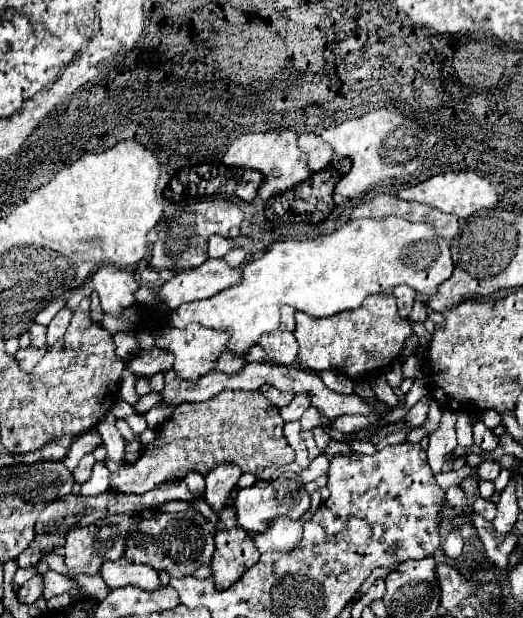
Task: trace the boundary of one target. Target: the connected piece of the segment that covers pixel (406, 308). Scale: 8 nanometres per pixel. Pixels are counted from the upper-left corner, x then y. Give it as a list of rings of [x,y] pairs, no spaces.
[[[399,286],[393,290],[393,296],[397,298],[397,310],[399,310],[399,316],[407,318],[413,310],[413,302],[415,302],[415,290],[413,288],[407,288],[407,286]]]

